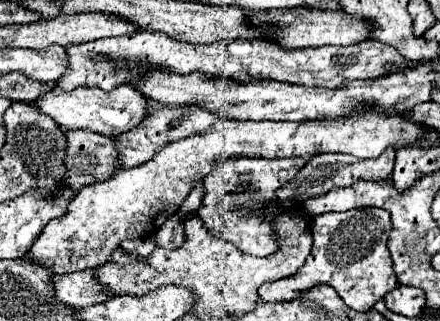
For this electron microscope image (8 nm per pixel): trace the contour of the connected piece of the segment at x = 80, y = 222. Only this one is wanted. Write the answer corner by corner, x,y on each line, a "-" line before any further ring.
365,115
365,119
349,119
349,123
287,123
287,121
229,121
221,119
221,123
213,125
213,131
207,131
201,137
185,137
181,141
165,145
151,161
145,165
137,165
131,169
117,169
117,175
105,183
95,183
81,189
73,203
69,205
67,215
53,219
47,223
43,233
37,237
33,247
21,257
23,261
31,261
35,265
47,267
53,273
73,273
97,267
105,263
113,249
119,247
123,239
137,239
153,235
171,215
175,215
191,191
193,181
203,179
215,167
215,161
221,157
261,157
261,159
301,159
309,161
323,153
349,153
361,159
377,157
385,147
393,145
395,149
405,143
415,143
421,139
423,129
415,123
403,123
405,119
393,117
385,119
385,115

